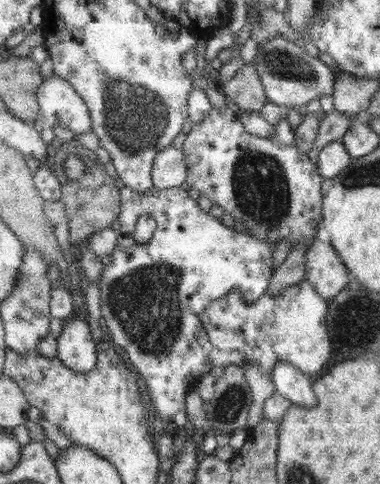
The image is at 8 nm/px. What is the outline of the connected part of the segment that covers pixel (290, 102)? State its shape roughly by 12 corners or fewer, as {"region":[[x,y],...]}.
{"region":[[281,36],[257,46],[266,101],[302,111],[343,72]]}

